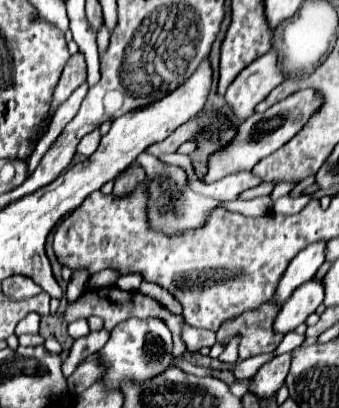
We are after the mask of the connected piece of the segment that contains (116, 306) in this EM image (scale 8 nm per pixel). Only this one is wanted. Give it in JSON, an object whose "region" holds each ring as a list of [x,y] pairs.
{"region":[[[115,285],[111,287],[99,287],[99,289],[85,289],[77,301],[67,301],[65,309],[63,309],[63,315],[61,319],[65,323],[73,323],[77,319],[85,319],[85,317],[91,317],[91,315],[97,315],[105,321],[105,331],[111,331],[117,323],[129,319],[129,317],[161,317],[169,329],[173,331],[173,341],[175,341],[175,347],[173,347],[173,357],[181,355],[187,351],[185,347],[185,341],[181,339],[181,327],[185,327],[185,319],[181,319],[181,315],[173,315],[167,307],[163,307],[155,297],[149,297],[149,295],[143,295],[139,291],[123,291]]]}

